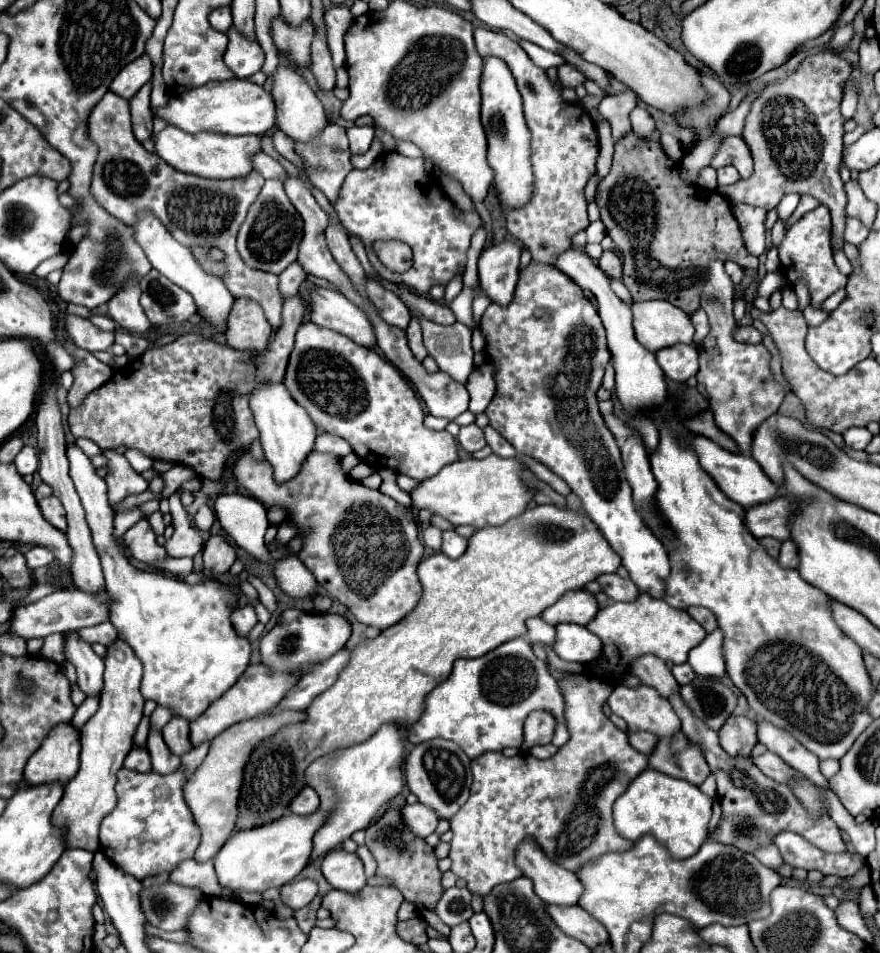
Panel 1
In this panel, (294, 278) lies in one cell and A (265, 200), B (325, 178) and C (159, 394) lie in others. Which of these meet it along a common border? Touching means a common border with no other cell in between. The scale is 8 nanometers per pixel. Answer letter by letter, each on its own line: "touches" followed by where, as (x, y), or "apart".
A: touches (286, 268)
B: apart
C: touches (290, 296)

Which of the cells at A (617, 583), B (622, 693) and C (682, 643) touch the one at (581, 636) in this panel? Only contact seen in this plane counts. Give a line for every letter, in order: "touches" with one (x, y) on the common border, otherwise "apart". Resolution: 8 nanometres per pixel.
A: apart
B: apart
C: touches (601, 643)

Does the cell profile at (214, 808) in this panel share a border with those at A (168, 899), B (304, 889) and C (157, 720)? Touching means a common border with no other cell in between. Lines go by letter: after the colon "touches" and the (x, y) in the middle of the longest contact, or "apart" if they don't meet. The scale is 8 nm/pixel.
A: apart
B: apart
C: apart

